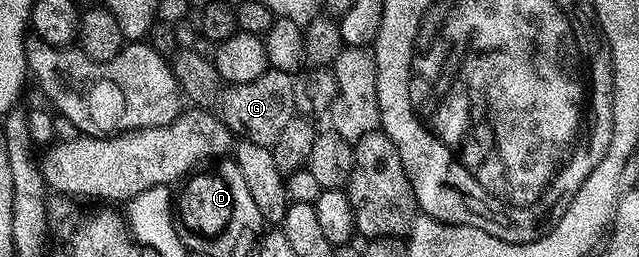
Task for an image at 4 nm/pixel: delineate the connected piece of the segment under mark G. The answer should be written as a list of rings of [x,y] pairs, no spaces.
[[[267,68],[260,79],[223,88],[220,93],[220,119],[235,138],[273,147],[288,121],[295,117],[292,83],[294,77],[279,69]]]

